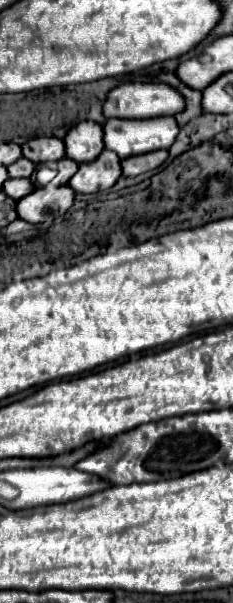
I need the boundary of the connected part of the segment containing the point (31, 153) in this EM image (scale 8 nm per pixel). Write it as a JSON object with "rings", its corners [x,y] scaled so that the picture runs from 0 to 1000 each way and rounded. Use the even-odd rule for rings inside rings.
{"rings":[[[193,226],[193,229],[133,229],[90,242],[99,262],[133,265],[142,272],[176,269],[236,269],[279,259],[279,242],[270,232],[236,226]]]}

